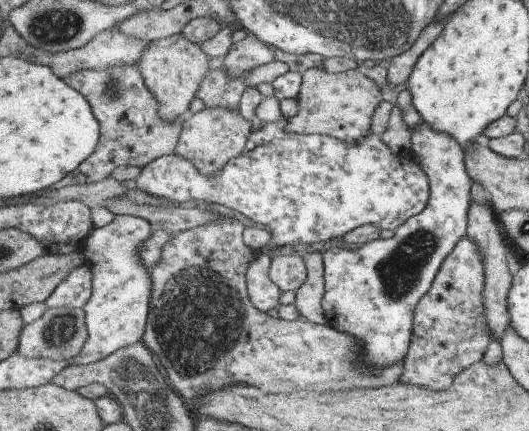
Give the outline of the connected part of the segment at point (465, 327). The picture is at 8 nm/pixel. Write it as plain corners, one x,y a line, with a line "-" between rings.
465,236
446,257
433,287
416,309
411,349
404,359
401,384
448,390
456,377
485,357
491,330
484,306
487,267
480,246

